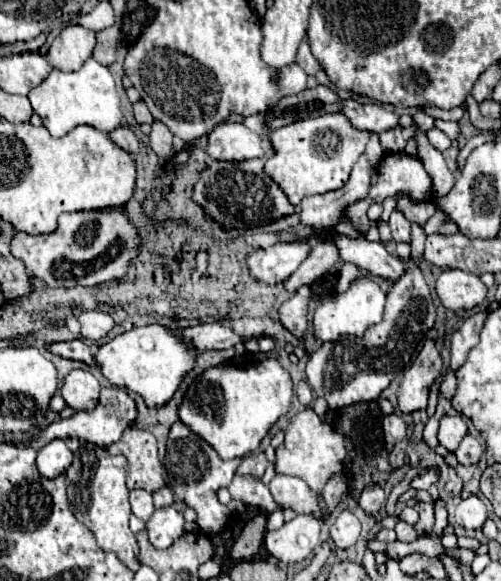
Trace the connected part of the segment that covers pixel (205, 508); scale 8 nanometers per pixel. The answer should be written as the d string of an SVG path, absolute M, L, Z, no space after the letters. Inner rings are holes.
M176 421L170 427L168 433L168 443L166 443L166 471L168 471L168 479L170 479L170 489L176 495L176 499L184 501L186 507L194 509L198 519L196 523L200 525L202 531L206 533L218 533L222 531L222 527L228 521L228 507L222 505L216 497L216 491L220 487L228 487L236 469L240 465L240 459L230 459L224 461L218 457L218 453L198 435L194 435L184 423Z

